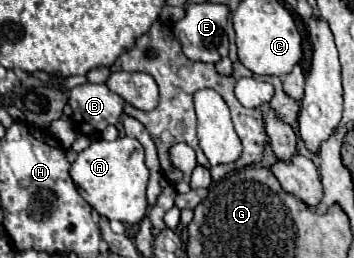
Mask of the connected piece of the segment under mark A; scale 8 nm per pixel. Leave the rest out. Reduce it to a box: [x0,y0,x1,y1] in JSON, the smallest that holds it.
[71,136,149,224]

